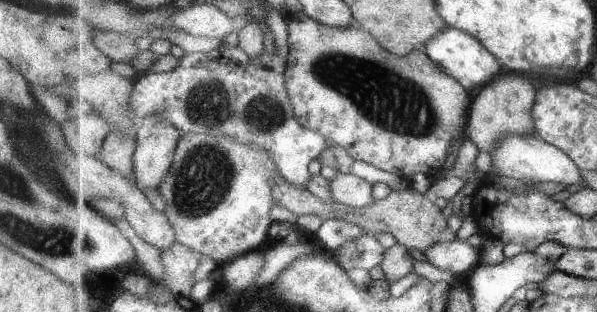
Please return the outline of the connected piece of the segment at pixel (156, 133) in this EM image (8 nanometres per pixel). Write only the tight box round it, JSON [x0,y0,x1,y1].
[134,113,185,194]

